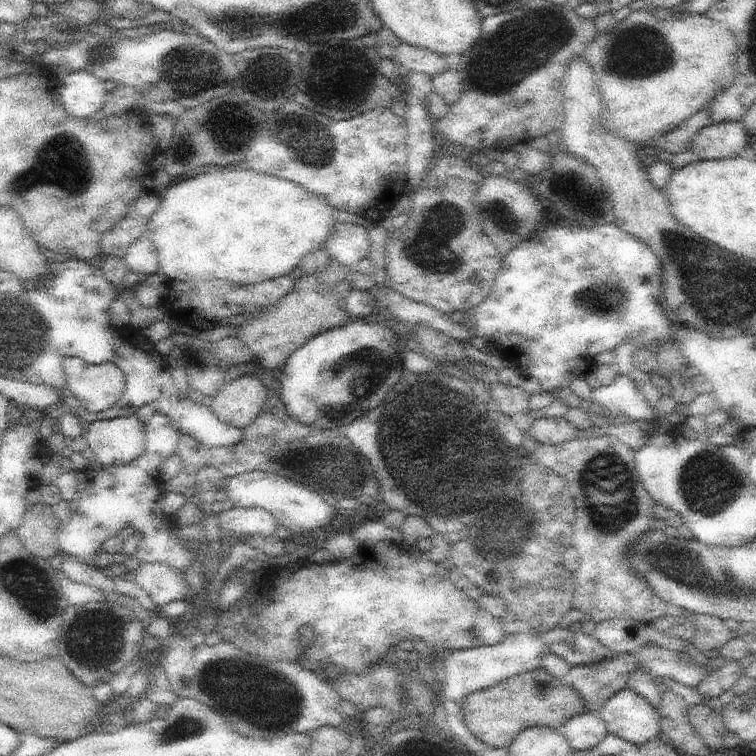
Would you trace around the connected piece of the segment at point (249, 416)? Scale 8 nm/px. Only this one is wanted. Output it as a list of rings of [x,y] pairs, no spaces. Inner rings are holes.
[[[241,375],[221,386],[211,407],[222,422],[245,429],[258,418],[268,395],[268,387],[256,375]]]

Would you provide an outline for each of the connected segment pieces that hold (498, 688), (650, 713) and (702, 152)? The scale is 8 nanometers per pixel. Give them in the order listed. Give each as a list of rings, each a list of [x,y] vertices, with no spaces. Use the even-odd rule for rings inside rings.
[[[542,668],[511,676],[493,687],[473,692],[466,697],[461,711],[465,725],[479,741],[495,749],[507,749],[527,728],[542,725],[562,729],[575,714],[586,710],[582,697],[570,684]]]
[[[626,685],[601,708],[599,715],[609,733],[634,744],[661,736],[658,711],[638,691]]]
[[[742,121],[710,123],[697,132],[692,150],[700,160],[734,158],[746,150],[750,140]]]

